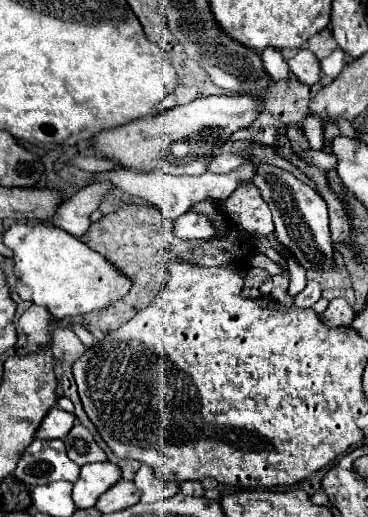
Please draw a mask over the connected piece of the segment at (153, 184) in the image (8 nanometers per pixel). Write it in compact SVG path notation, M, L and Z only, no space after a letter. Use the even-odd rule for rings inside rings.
M244 163L238 169L234 169L230 173L224 173L224 175L204 173L204 175L198 175L198 177L192 177L192 175L174 177L174 175L168 175L168 173L162 173L162 171L156 171L156 173L136 173L132 169L116 169L116 171L98 173L94 179L108 179L108 181L112 181L126 195L132 195L136 199L144 199L144 201L156 205L166 219L174 221L176 217L180 217L182 213L186 213L190 207L194 207L200 201L206 201L206 199L226 201L228 195L236 189L236 185L252 183L254 175L256 175L256 167L252 163Z

